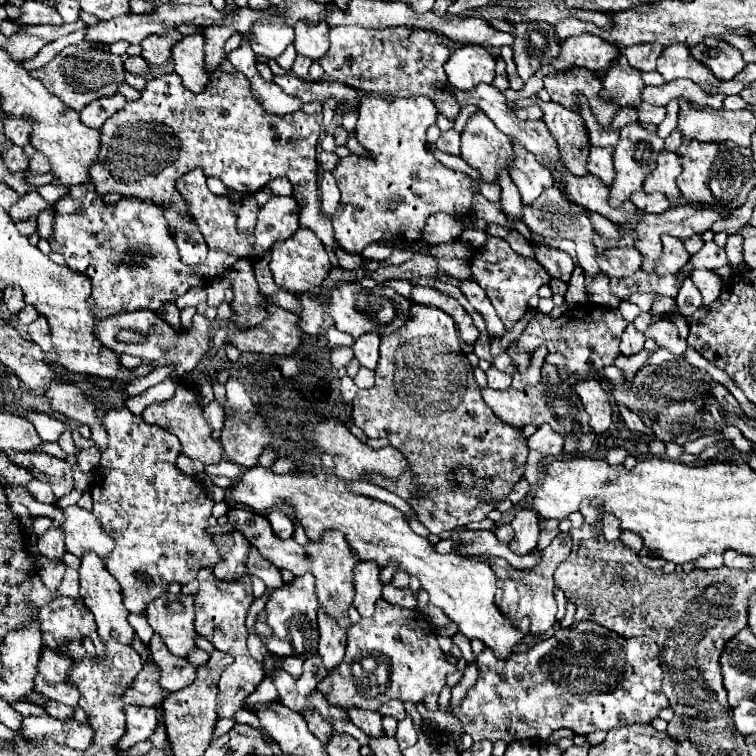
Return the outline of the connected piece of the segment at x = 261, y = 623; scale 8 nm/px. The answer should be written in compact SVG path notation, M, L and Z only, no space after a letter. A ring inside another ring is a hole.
M262 611L262 613L258 615L256 623L254 623L254 631L256 631L256 635L258 635L260 639L266 639L266 637L270 637L270 635L272 635L272 629L270 629L270 627L268 627L268 623L264 621L264 617L266 617L266 613Z

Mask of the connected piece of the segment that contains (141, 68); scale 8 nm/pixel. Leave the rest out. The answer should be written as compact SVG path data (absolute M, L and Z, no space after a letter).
M128 57L124 61L124 69L132 75L146 75L148 73L148 63L142 57Z

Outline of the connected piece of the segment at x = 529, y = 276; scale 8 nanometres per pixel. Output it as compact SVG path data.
M488 235L486 245L474 249L474 255L470 259L470 269L472 269L472 279L486 291L488 299L492 301L498 317L502 319L508 331L528 311L528 299L536 295L544 283L550 281L548 273L544 273L542 265L536 259L526 259L514 253L506 239L494 235Z

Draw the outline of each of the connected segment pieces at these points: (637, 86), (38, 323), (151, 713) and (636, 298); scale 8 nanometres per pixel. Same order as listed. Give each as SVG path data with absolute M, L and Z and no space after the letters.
M620 55L620 61L612 63L606 71L602 97L614 99L622 107L638 107L642 103L640 95L644 87L646 85L642 81L642 71L632 69L624 61L624 55Z
M38 317L34 323L28 325L28 337L44 353L52 351L52 339L50 339L50 333L48 333L48 319L46 317Z
M126 705L126 733L118 741L120 749L130 749L138 741L150 739L150 735L158 727L158 711L154 707L142 707L142 705Z
M642 293L642 295L632 295L628 301L636 303L642 311L650 311L654 299L656 299L656 293Z

